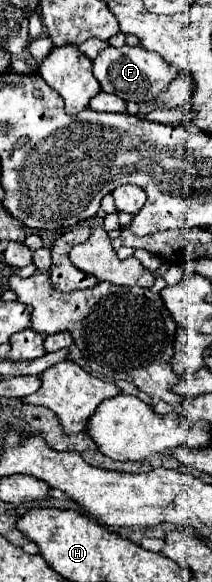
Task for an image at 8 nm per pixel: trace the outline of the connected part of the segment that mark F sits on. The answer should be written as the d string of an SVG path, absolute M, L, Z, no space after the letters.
M107 46L101 54L93 60L93 74L101 84L103 92L117 94L123 100L131 100L137 104L149 104L161 90L165 90L171 80L177 76L177 70L169 66L159 54L147 52L141 46Z

